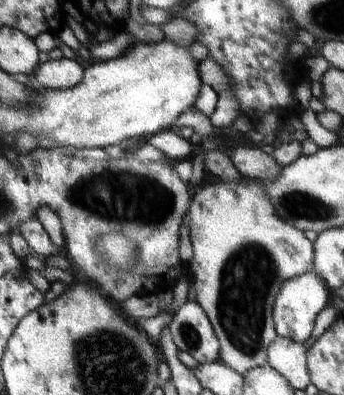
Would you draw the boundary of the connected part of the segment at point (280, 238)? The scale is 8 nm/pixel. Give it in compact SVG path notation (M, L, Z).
M243 177L240 182L230 182L220 180L218 183L206 183L206 185L199 185L193 190L191 204L188 211L190 217L190 239L193 247L192 261L186 264L190 269L189 289L194 291L194 299L200 304L200 307L206 312L209 322L213 327L214 333L218 338L220 344L220 361L224 362L230 369L236 371L240 375L244 375L248 370L268 366L267 349L277 337L275 325L273 322L273 305L281 290L282 284L295 277L301 276L306 272L312 271L312 262L314 259L313 243L308 240L308 237L301 229L295 228L290 222L278 217L274 206L271 204L270 198L266 191L266 184L252 181L250 178Z

